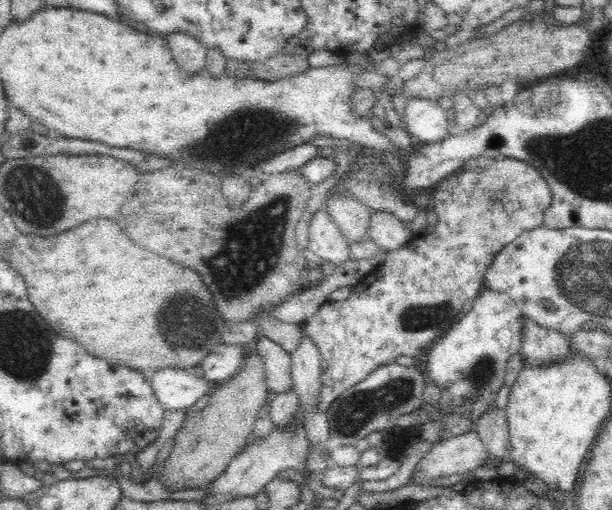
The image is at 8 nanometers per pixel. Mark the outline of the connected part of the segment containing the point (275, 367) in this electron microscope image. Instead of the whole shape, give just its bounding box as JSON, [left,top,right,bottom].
[250,335,293,393]

